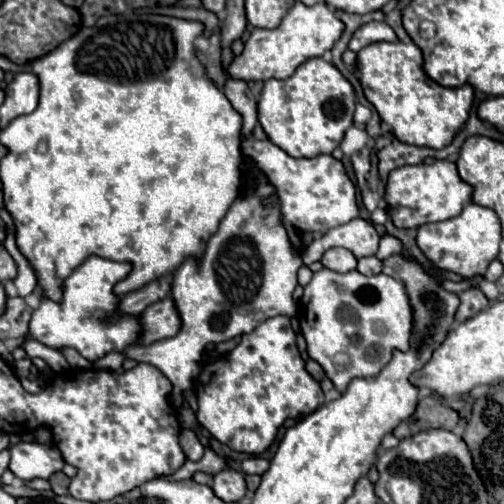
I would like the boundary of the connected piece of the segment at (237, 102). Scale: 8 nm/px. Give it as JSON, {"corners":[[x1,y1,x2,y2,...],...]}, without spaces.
{"corners":[[226,77,226,87,224,87,224,95,228,97,228,101,232,103,232,107,242,115,242,137,250,137,254,127,258,125,258,117,256,117,256,97,250,93,248,85,244,81,234,81,230,77]]}

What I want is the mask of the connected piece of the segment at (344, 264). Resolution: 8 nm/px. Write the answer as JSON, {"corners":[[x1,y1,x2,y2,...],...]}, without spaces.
{"corners":[[336,247,336,249,328,249,324,255,322,255,322,261,320,261,326,269,332,269,336,273,348,273,352,269,356,269,356,257,348,251,348,249,342,249,342,247]]}

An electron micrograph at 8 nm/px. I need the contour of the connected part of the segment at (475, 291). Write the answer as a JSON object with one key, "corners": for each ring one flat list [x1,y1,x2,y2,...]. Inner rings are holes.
{"corners":[[478,287,462,291,458,297,460,297,460,307,458,307,458,313,456,313,458,323,474,317,476,313,480,313,482,309,486,309,490,305,490,301,484,297,484,293]]}

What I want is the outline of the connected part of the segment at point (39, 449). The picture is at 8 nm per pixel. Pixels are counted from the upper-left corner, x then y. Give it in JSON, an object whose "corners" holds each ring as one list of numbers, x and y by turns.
{"corners":[[18,443,12,447,10,471,22,479,50,479,56,471,62,471,64,459,54,445,42,443]]}

